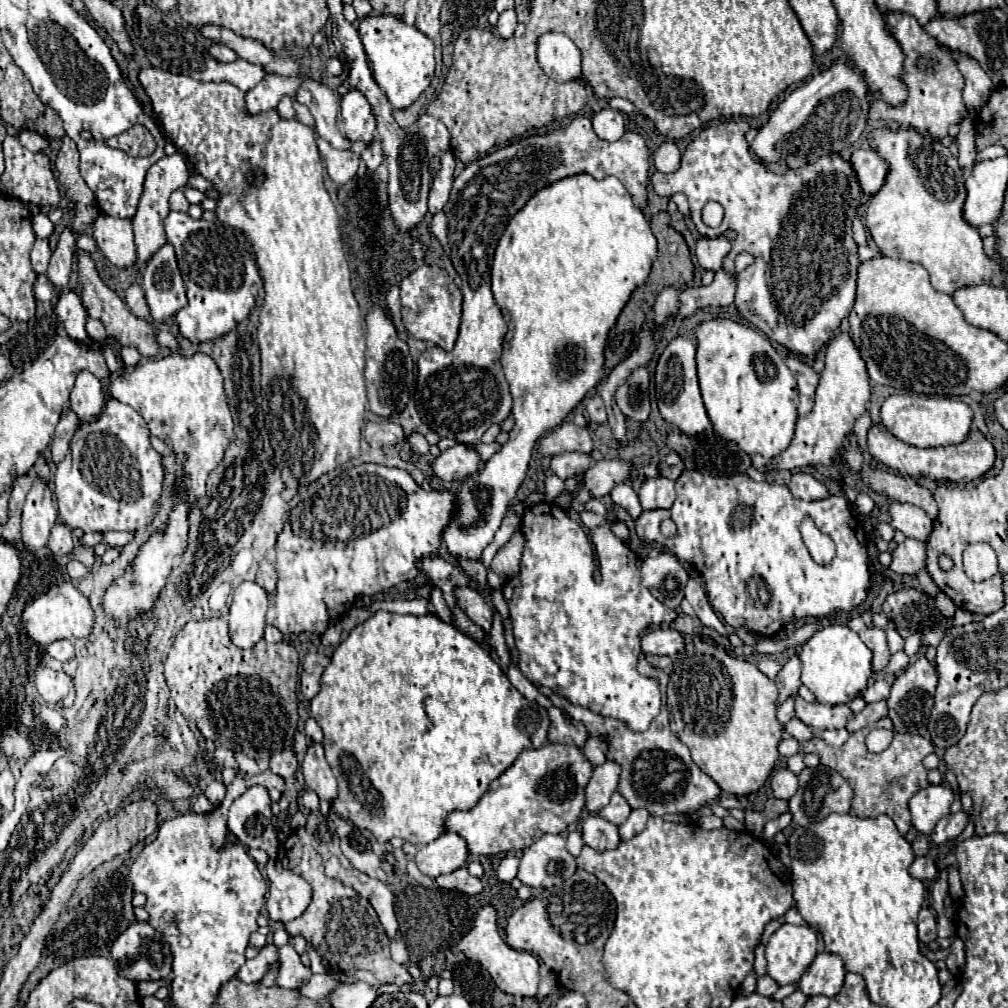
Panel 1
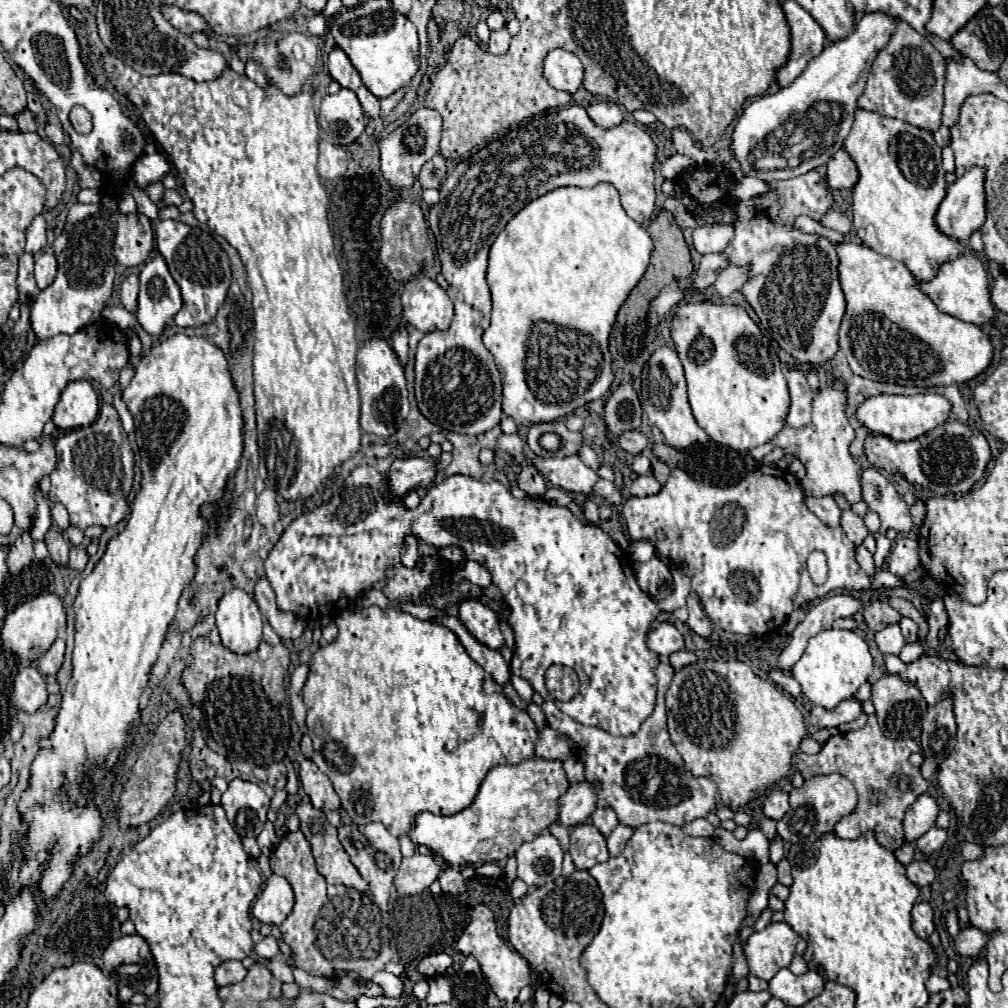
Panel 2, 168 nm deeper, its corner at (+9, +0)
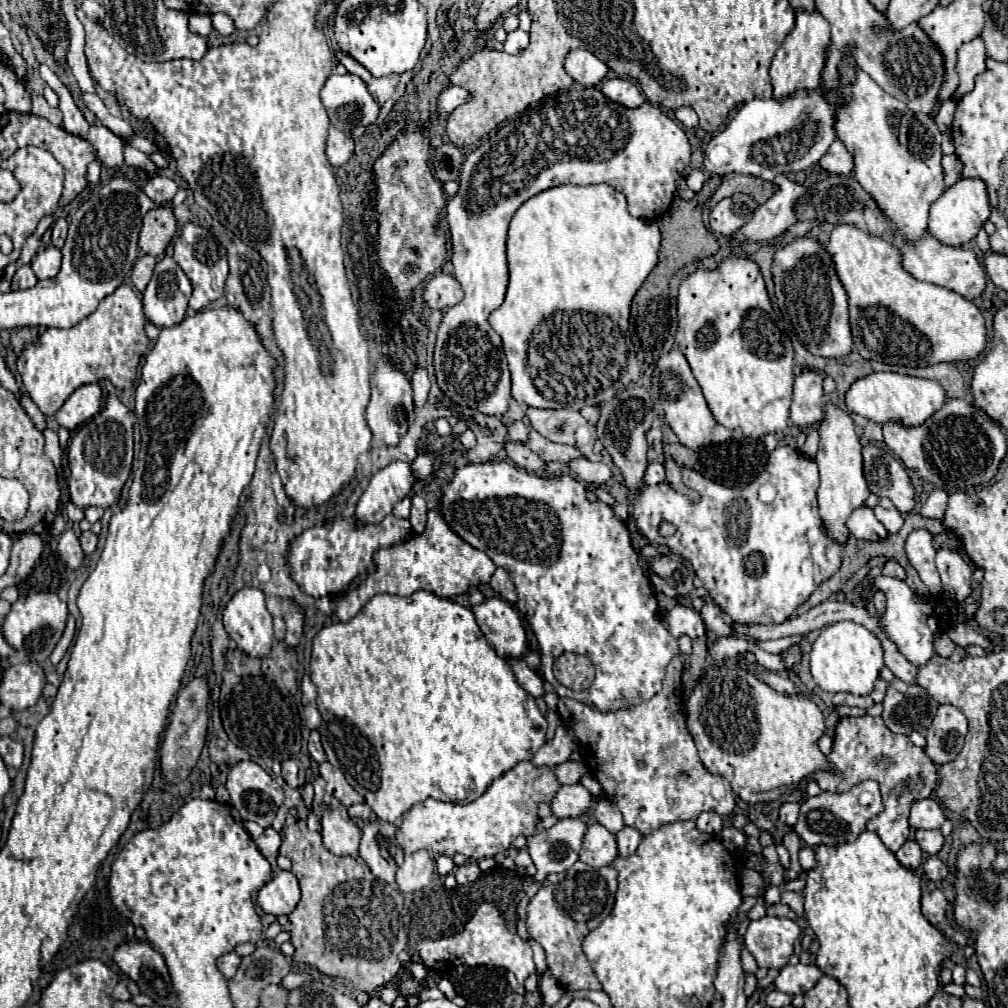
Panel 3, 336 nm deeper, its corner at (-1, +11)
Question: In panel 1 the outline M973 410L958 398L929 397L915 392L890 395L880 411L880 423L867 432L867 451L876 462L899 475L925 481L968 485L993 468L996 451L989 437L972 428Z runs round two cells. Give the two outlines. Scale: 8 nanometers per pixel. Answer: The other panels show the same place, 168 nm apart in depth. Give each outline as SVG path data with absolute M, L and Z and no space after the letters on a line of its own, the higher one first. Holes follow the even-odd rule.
M915 392L890 395L880 411L880 423L901 442L916 448L938 448L961 444L972 429L973 410L958 398L929 397Z
M881 423L872 424L867 432L867 451L876 462L899 475L915 479L925 476L925 481L946 481L948 484L968 485L982 479L993 468L996 451L989 437L985 437L978 428L972 428L961 444L938 448L916 448L901 442Z

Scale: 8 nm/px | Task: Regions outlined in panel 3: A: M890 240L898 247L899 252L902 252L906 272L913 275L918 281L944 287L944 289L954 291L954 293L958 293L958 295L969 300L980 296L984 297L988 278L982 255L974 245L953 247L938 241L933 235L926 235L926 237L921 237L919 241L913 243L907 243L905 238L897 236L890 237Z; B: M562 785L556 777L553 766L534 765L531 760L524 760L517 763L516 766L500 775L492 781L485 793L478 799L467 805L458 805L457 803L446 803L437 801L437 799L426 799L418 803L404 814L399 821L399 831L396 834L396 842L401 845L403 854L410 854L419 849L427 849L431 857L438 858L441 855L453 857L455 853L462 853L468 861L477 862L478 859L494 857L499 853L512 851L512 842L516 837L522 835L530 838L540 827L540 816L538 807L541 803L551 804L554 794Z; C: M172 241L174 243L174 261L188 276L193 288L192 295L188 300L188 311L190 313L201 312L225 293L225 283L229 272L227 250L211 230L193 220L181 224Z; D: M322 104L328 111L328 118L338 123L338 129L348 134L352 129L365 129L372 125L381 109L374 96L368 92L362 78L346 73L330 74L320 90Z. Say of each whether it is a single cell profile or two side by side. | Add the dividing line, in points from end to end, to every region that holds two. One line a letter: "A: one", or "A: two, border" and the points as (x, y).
A: one
B: one
C: one
D: one

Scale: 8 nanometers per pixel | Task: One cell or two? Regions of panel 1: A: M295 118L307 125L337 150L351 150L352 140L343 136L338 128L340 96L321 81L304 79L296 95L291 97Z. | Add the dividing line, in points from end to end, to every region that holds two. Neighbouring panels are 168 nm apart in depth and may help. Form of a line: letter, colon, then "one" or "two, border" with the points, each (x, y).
A: two, border (296, 95), (296, 99), (307, 106), (314, 119), (316, 130)

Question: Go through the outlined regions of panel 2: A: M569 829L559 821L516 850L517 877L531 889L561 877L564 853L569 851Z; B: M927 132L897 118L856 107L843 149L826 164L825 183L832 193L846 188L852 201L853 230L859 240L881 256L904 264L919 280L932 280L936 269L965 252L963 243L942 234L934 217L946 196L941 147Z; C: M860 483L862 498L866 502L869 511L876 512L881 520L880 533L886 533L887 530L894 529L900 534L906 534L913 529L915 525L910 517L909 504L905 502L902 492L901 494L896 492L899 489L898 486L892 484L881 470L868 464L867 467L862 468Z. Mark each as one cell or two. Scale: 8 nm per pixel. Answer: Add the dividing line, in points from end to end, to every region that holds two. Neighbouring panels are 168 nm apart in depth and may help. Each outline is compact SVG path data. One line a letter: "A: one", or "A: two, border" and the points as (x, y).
A: two, border (547, 831), (559, 841), (560, 846), (565, 851)
B: two, border (843, 148), (856, 168), (856, 179), (849, 193)
C: one

